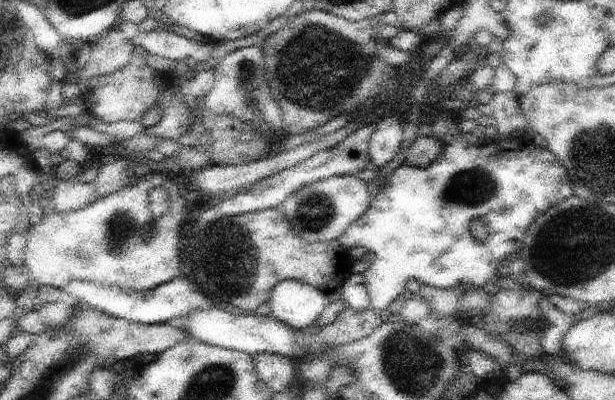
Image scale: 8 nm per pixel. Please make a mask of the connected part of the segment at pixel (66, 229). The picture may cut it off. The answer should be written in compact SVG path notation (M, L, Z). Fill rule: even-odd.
M150 172L144 177L134 179L126 187L119 189L117 192L98 198L93 204L86 206L83 210L76 210L75 212L58 212L43 215L40 222L35 226L29 226L29 234L27 235L27 246L25 247L25 262L23 265L29 270L30 283L35 286L35 282L39 282L39 285L50 284L54 287L62 289L72 280L80 281L91 281L92 283L106 286L111 285L112 287L124 288L124 291L142 291L148 290L152 287L159 286L160 284L169 282L174 278L182 275L180 273L180 229L182 229L182 223L184 223L184 217L188 213L189 209L186 207L186 200L180 195L180 190L176 183L172 181L172 178L166 175L166 172ZM155 187L163 187L168 191L170 195L171 204L169 208L159 217L155 218L150 212L150 203L148 202L148 195L150 191Z

